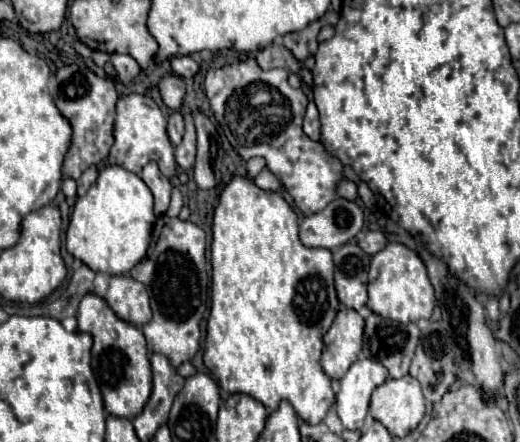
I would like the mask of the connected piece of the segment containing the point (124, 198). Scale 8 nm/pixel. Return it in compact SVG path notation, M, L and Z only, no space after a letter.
M109 165L99 173L87 195L75 203L67 229L67 251L93 271L125 275L145 257L153 223L153 193L145 181L119 165Z

